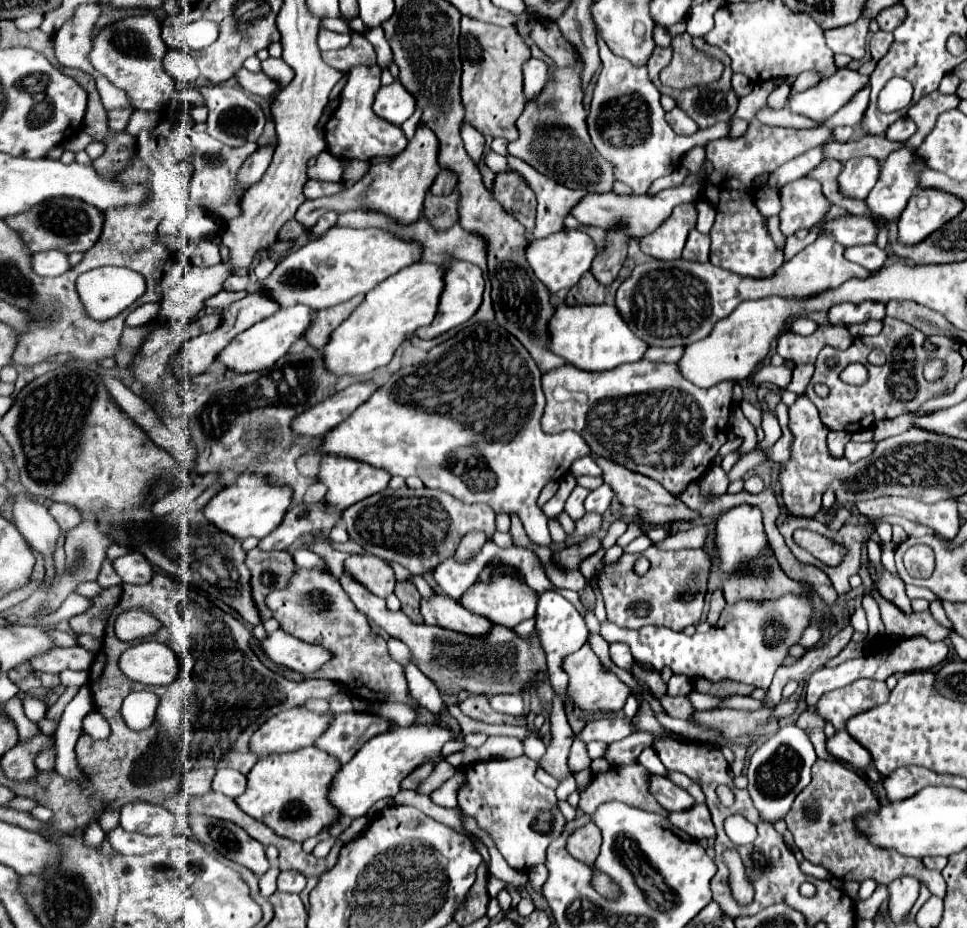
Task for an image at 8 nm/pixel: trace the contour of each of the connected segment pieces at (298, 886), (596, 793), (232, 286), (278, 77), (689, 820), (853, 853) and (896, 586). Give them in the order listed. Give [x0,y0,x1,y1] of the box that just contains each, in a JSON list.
[[277,871,305,893],[579,763,667,815],[223,273,249,291],[263,57,293,87],[669,803,715,841],[785,759,945,899],[867,561,913,615]]

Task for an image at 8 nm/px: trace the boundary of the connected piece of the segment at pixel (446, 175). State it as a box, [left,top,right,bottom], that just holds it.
[431,171,455,195]

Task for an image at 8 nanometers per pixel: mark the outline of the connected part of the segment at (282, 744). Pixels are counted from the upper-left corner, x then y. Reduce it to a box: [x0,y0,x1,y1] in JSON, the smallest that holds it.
[251,707,331,757]

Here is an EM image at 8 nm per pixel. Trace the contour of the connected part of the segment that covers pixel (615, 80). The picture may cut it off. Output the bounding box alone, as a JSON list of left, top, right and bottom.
[587,41,729,195]

